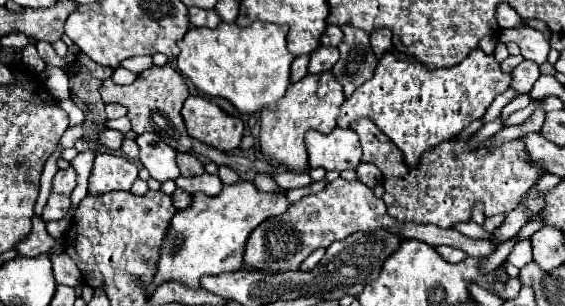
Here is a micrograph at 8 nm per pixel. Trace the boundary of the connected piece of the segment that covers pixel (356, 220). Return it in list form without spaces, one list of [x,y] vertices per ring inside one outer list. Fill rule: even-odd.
[[[334,179],[320,193],[310,193],[294,203],[284,215],[268,217],[262,221],[248,237],[244,249],[244,263],[256,269],[272,269],[272,271],[296,271],[302,261],[314,253],[318,247],[328,247],[334,241],[346,239],[356,231],[390,231],[406,239],[420,239],[432,247],[450,245],[462,249],[470,257],[488,257],[496,245],[490,239],[470,239],[454,229],[440,229],[438,225],[422,225],[422,223],[400,223],[386,213],[386,205],[382,199],[376,199],[372,189],[360,181]]]

